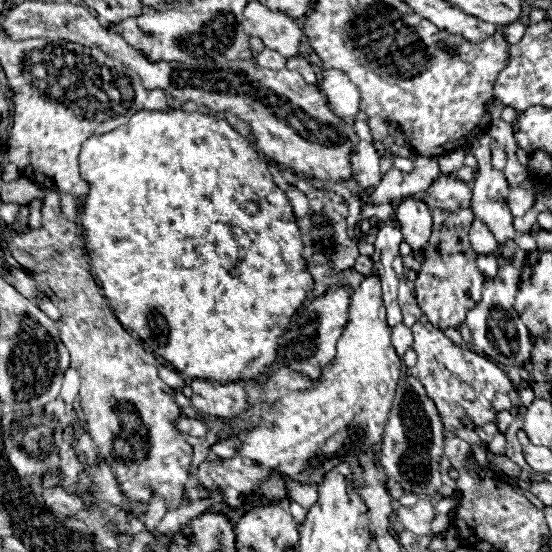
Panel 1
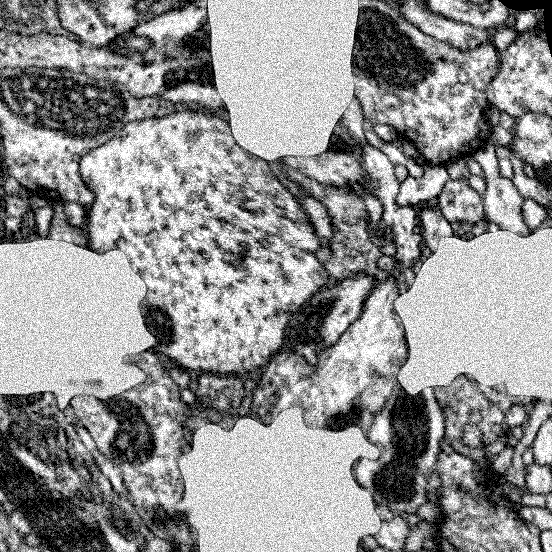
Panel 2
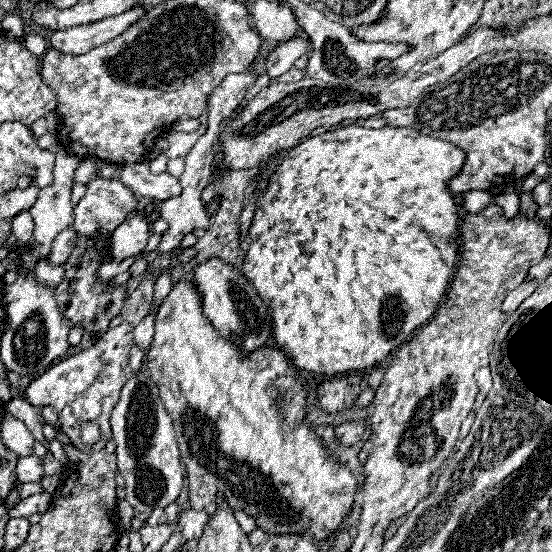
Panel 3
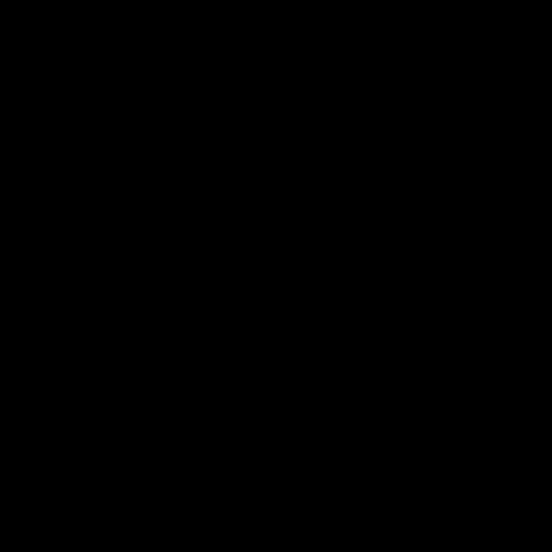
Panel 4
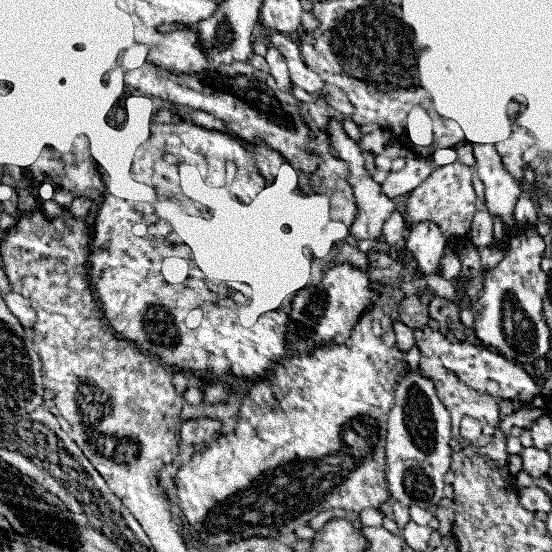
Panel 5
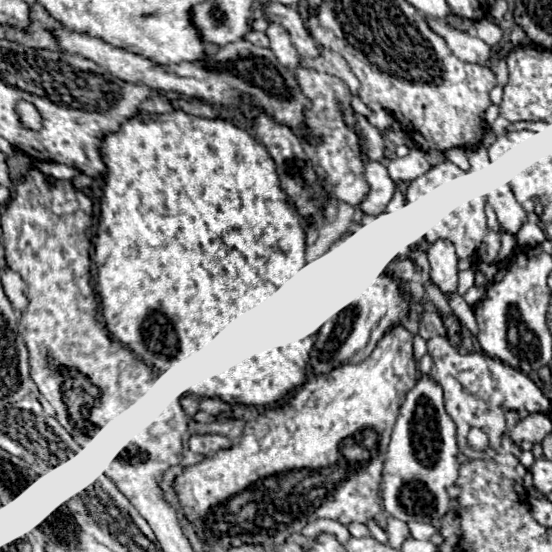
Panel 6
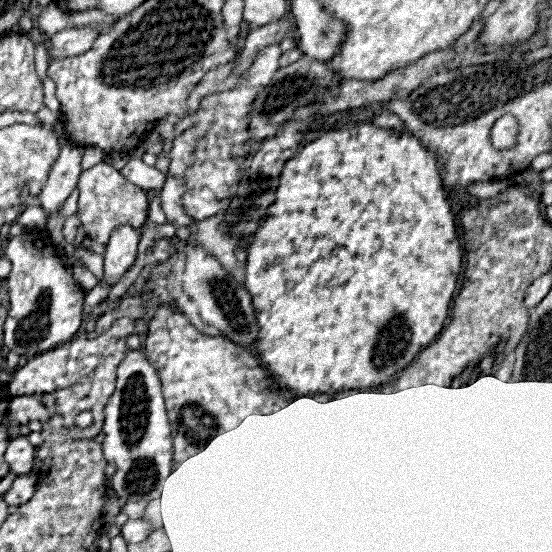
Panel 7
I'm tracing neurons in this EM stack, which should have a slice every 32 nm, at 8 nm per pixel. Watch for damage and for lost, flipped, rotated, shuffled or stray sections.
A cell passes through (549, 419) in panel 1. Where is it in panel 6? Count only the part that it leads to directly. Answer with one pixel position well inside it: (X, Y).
(551, 446)

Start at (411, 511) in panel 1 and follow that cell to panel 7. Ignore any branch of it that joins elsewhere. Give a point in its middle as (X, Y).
(134, 531)

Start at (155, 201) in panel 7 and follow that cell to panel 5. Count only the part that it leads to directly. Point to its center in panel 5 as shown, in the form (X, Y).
(395, 230)

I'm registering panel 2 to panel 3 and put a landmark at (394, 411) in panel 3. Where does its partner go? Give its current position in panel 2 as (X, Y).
(161, 413)

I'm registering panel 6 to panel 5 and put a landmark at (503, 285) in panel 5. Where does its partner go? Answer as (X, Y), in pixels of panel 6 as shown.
(508, 299)

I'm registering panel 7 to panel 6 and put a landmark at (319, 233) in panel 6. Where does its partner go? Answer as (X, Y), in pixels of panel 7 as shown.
(232, 248)

